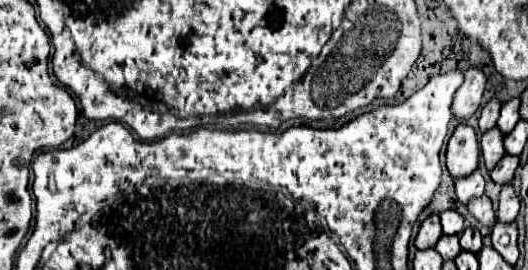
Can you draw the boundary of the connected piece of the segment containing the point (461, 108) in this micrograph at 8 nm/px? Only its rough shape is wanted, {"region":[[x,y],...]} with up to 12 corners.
{"region":[[478,68],[464,74],[452,104],[452,118],[468,120],[480,106],[486,76]]}

